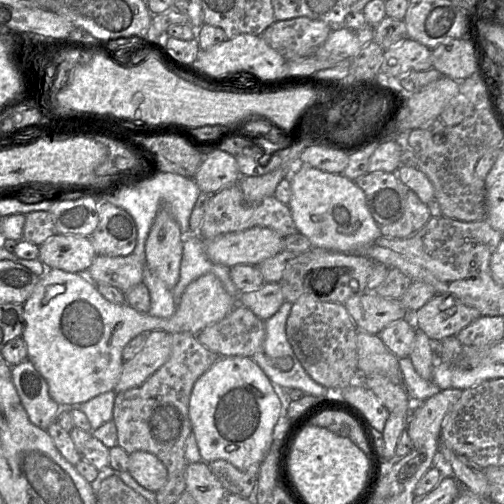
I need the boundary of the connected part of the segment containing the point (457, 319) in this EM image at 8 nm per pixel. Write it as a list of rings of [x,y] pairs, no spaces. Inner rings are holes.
[[[437,294],[409,317],[431,341],[440,341],[456,336],[481,316],[476,308],[465,304],[455,295]]]

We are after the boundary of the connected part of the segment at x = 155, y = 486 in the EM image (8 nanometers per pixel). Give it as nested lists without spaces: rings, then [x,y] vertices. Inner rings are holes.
[[[135,451],[129,454],[128,472],[143,488],[158,492],[167,481],[167,469],[154,454]]]

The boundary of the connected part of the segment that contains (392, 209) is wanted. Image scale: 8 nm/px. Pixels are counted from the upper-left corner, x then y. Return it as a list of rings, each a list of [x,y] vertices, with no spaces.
[[[396,172],[367,173],[354,181],[363,190],[368,209],[380,227],[392,224],[401,218],[405,210],[409,188],[401,182]]]

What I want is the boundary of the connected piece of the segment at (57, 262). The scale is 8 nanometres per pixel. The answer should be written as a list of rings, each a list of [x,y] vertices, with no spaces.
[[[54,234],[39,246],[38,259],[46,268],[86,272],[96,256],[90,237]]]

